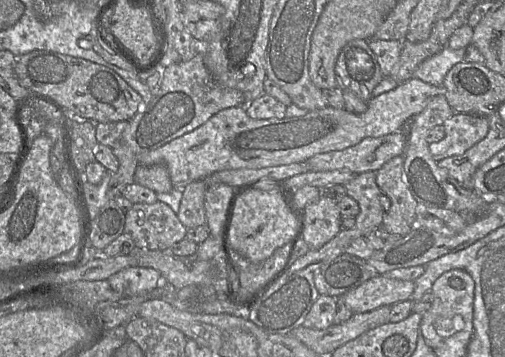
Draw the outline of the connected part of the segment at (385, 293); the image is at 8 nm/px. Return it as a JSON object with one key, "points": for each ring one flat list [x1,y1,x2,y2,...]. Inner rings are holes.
{"points":[[377,274,343,295,343,302,353,313,365,313,383,306,411,300,414,282]]}

